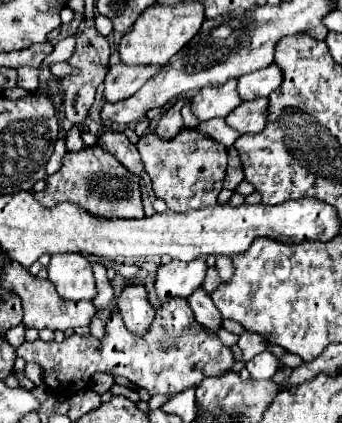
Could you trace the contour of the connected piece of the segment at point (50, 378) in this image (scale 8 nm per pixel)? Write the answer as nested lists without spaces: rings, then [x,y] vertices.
[[[171,298],[163,302],[163,306],[155,310],[155,322],[143,338],[127,332],[119,312],[111,312],[107,316],[105,336],[101,340],[73,334],[63,342],[23,342],[17,348],[17,356],[25,362],[39,364],[47,388],[65,398],[87,388],[95,372],[123,376],[151,394],[173,396],[185,388],[197,386],[205,376],[219,376],[233,366],[233,352],[219,340],[217,334],[203,330],[203,326],[195,322],[185,298]]]

